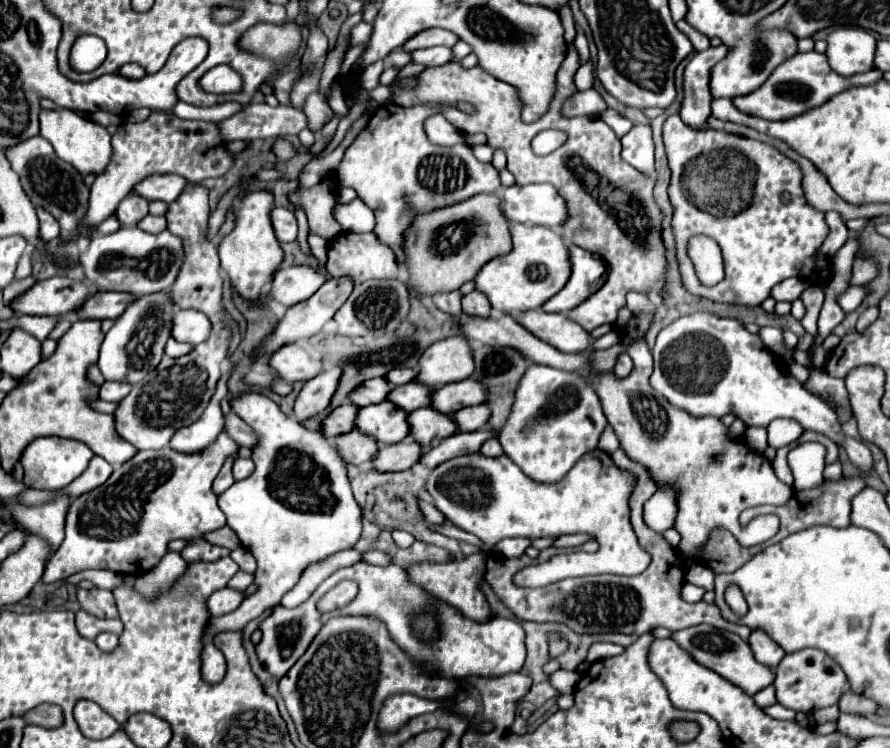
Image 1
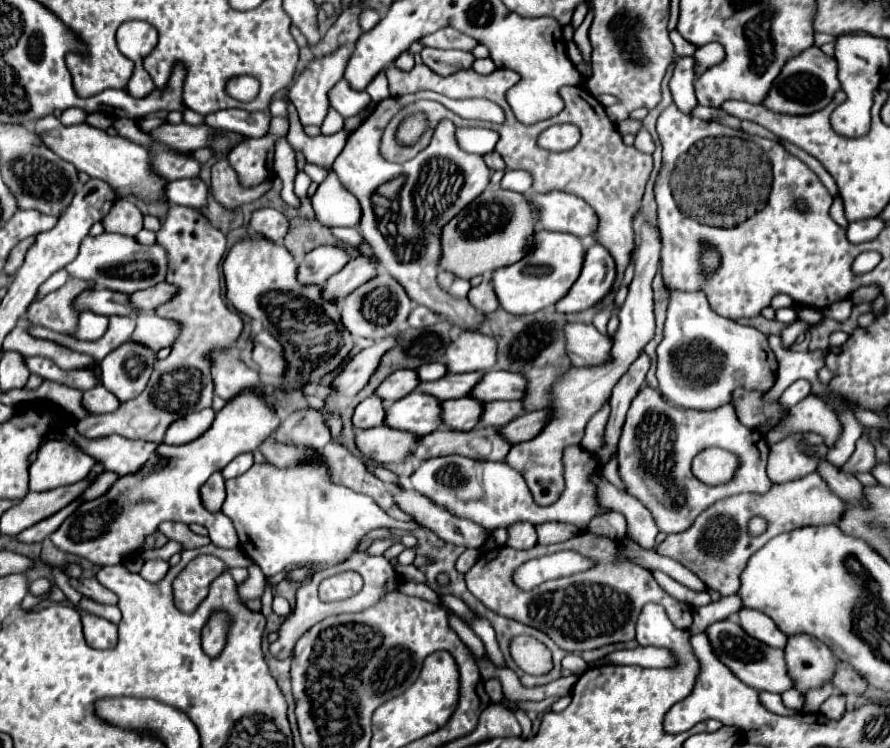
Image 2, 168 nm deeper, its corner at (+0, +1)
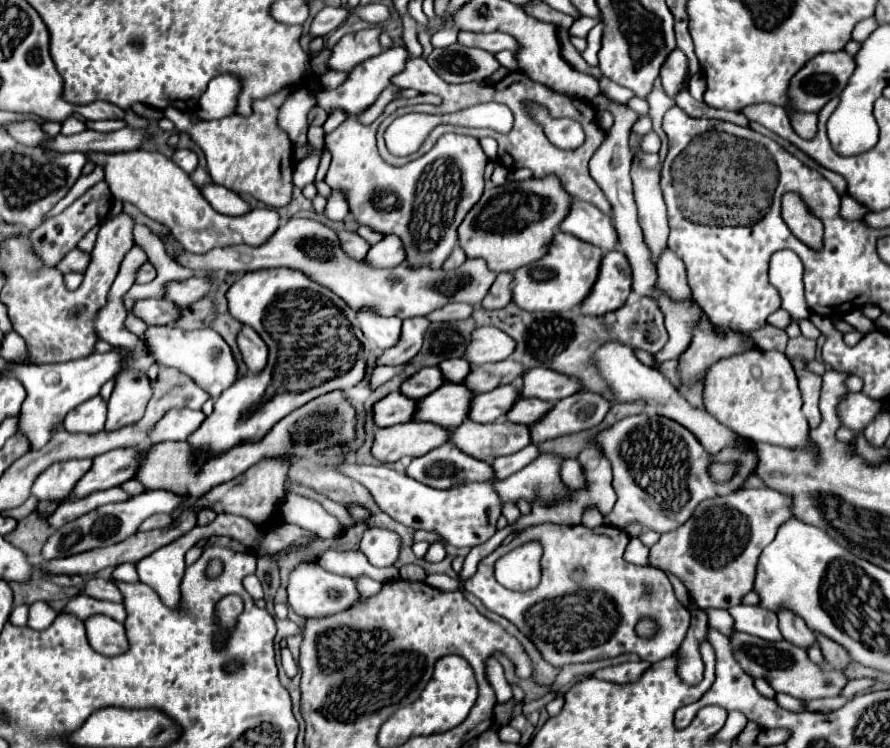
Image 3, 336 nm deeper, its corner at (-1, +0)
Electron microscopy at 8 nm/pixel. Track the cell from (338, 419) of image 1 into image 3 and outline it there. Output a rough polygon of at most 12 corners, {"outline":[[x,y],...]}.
{"outline":[[392,393],[374,405],[378,427],[414,419],[418,401]]}

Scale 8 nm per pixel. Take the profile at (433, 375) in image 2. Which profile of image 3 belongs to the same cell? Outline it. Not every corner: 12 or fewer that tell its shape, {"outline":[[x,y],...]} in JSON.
{"outline":[[464,357],[440,363],[448,381],[462,383],[472,367]]}

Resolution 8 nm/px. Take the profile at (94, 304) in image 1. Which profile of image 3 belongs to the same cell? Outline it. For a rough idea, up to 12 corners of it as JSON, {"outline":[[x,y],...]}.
{"outline":[[212,279],[170,283],[166,299],[180,307],[204,299]]}

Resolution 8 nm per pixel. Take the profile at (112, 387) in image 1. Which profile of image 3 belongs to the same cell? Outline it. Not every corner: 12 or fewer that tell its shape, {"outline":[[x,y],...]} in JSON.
{"outline":[[96,395],[72,409],[62,423],[68,433],[104,429],[106,401]]}

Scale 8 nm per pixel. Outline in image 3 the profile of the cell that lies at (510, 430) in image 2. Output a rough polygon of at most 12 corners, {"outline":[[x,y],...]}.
{"outline":[[590,391],[558,401],[532,443],[590,429],[612,405]]}

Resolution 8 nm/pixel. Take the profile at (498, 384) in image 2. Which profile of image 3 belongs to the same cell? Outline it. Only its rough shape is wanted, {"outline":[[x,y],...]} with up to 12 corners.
{"outline":[[550,369],[522,375],[522,397],[556,403],[582,383]]}

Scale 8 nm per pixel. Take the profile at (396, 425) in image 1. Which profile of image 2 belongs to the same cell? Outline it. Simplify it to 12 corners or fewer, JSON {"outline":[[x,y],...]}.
{"outline":[[411,392],[385,424],[417,436],[439,428],[439,400]]}

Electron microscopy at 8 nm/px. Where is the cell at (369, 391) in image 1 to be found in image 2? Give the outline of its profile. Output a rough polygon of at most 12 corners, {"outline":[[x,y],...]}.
{"outline":[[397,370],[375,390],[385,404],[413,392],[415,370]]}

